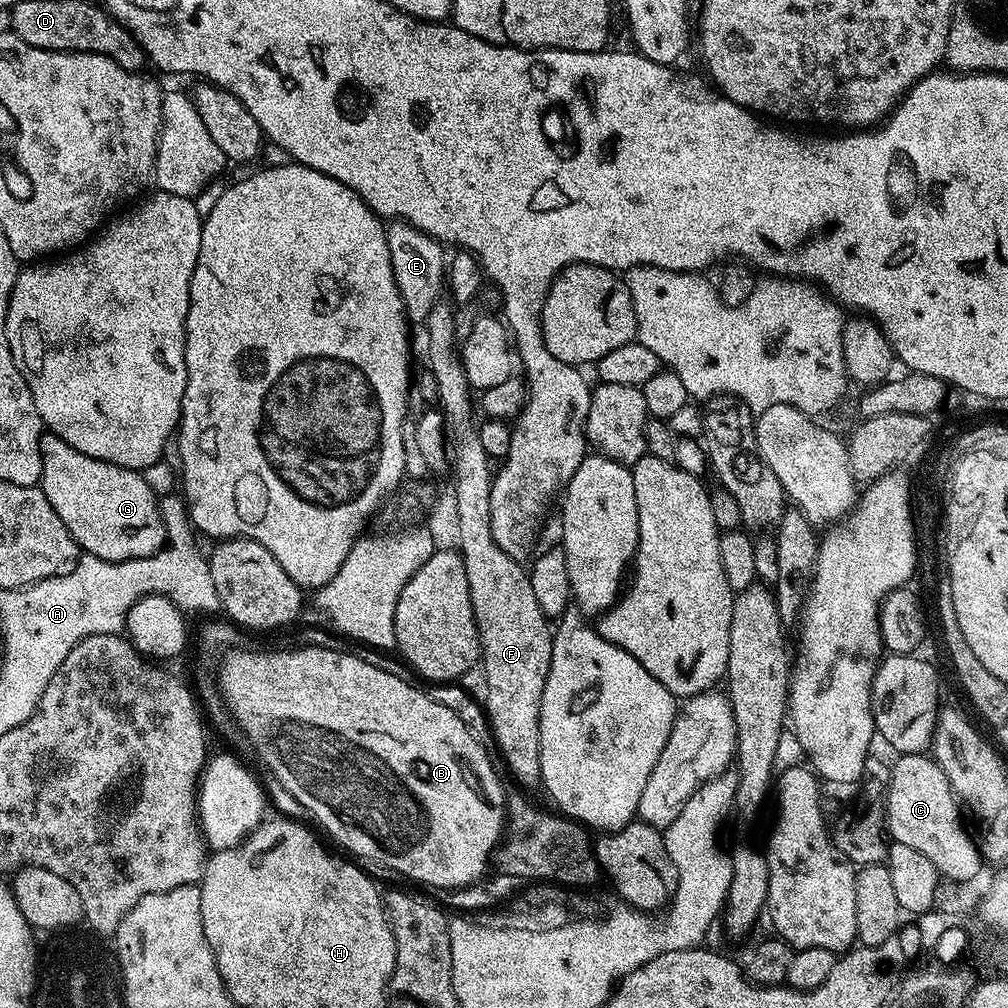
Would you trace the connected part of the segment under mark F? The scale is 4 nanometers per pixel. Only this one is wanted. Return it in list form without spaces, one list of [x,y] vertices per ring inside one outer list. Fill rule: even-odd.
[[[437,306],[428,315],[426,327],[428,327],[428,364],[432,367],[432,376],[436,379],[436,392],[440,395],[438,408],[444,415],[447,439],[453,449],[456,447],[456,481],[450,486],[450,492],[456,495],[458,500],[458,551],[466,566],[466,580],[470,582],[470,602],[480,635],[484,688],[488,691],[482,696],[482,703],[488,713],[488,725],[492,728],[495,747],[497,749],[500,747],[505,766],[512,771],[513,778],[521,784],[517,785],[524,790],[539,789],[541,787],[540,711],[542,694],[550,670],[554,632],[550,627],[549,617],[545,616],[542,606],[538,606],[538,598],[534,598],[534,586],[530,586],[528,568],[521,561],[510,558],[510,554],[506,554],[498,546],[498,542],[494,542],[494,534],[490,531],[490,490],[494,464],[482,447],[478,419],[476,420],[477,413],[474,411],[474,389],[456,344],[456,320],[443,306]]]

